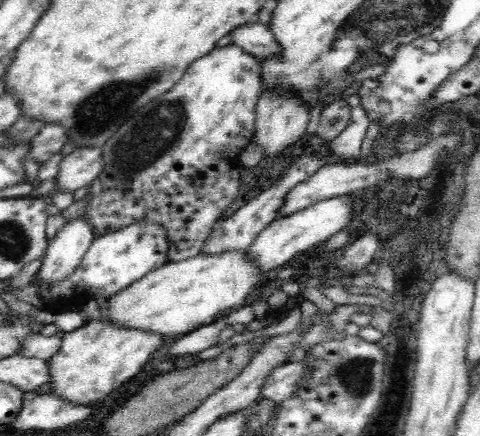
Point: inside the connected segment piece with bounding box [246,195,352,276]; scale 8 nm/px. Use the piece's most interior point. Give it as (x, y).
(277, 244)

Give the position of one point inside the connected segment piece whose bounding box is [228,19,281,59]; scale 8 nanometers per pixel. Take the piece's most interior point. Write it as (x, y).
(256, 38)

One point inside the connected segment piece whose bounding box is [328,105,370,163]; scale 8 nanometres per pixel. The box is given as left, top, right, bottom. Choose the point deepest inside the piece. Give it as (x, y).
(345, 147)

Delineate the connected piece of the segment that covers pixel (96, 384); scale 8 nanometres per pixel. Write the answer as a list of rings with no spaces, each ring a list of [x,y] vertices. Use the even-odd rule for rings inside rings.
[[[109,318],[86,322],[81,328],[65,332],[61,337],[58,352],[47,360],[50,390],[58,398],[69,400],[74,404],[102,401],[112,390],[131,381],[140,372],[140,368],[169,343],[170,339],[160,331],[121,326],[121,324],[114,324]]]

